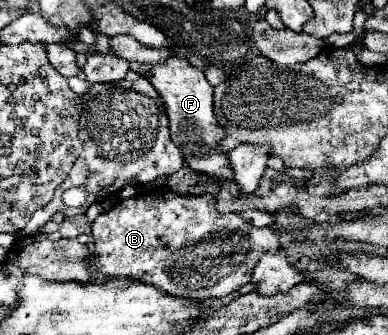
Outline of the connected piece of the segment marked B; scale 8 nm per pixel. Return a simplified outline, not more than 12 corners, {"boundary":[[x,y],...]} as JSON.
{"boundary":[[210,193],[98,215],[94,269],[172,297],[246,285],[270,227]]}

